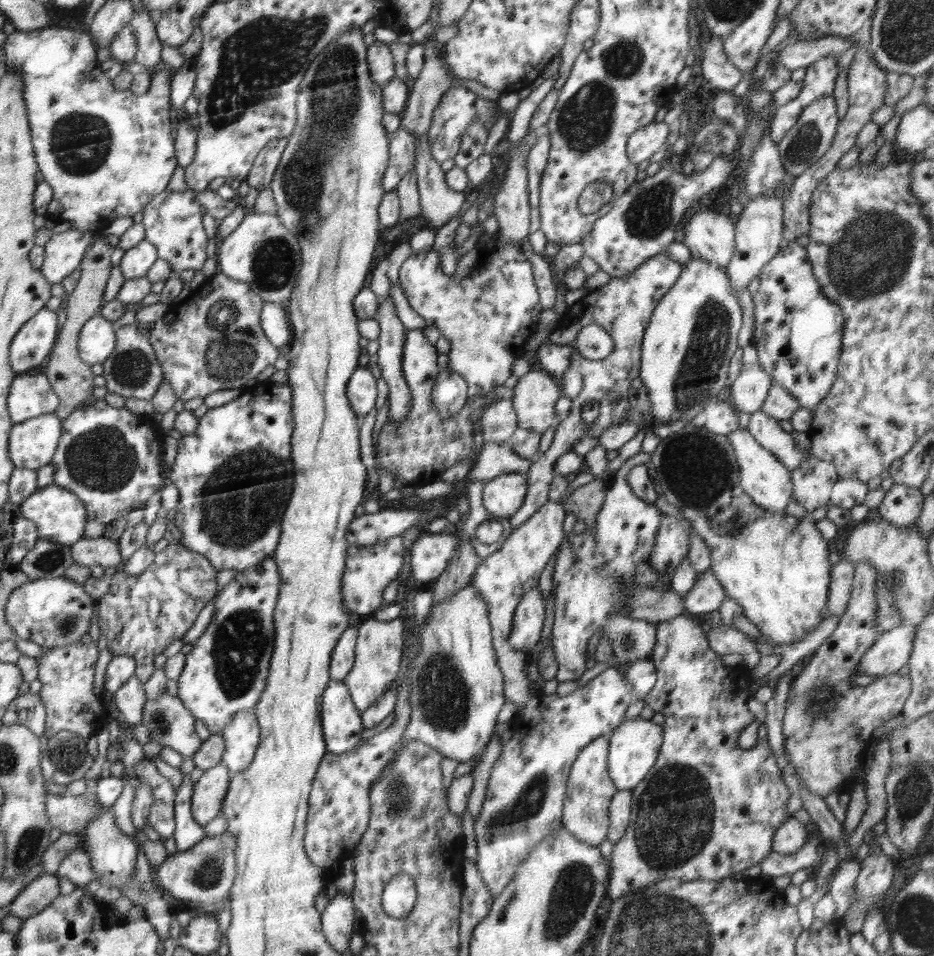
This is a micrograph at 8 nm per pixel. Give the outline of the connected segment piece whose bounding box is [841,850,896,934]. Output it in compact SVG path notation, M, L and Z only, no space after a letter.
M878 850L861 862L861 872L855 882L856 900L841 920L850 934L861 933L866 913L890 888L895 867L895 862Z

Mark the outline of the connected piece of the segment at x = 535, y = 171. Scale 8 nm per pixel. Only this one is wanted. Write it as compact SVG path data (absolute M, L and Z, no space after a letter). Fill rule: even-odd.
M542 134L536 139L527 156L526 168L528 173L527 187L529 194L529 205L536 208L539 205L540 177L547 165L549 155L550 137Z

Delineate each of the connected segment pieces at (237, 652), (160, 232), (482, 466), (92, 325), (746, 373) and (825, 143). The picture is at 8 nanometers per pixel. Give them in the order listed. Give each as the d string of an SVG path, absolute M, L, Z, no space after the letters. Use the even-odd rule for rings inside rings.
M269 556L256 566L238 571L216 598L214 614L204 633L196 640L190 652L185 654L185 665L177 680L177 697L193 716L205 723L212 734L221 734L234 714L254 708L266 686L269 662L275 641L273 614L282 586L277 564Z
M165 189L143 209L141 224L145 227L145 240L157 249L157 258L170 263L173 275L186 269L200 270L207 260L209 240L202 227L202 208L192 189L184 192Z
M485 443L482 452L478 454L476 464L466 474L464 482L484 482L484 485L496 476L506 473L523 472L530 470L534 459L524 459L512 451L508 443Z
M101 314L85 322L77 344L81 359L90 365L102 364L114 350L116 329L114 322Z
M759 362L742 368L731 383L728 401L738 412L756 412L765 401L770 385L774 383Z
M832 94L819 98L812 102L812 105L804 108L792 129L788 130L784 138L777 144L779 157L786 172L796 177L800 176L800 174L816 164L826 154L837 133L837 126L840 123L840 118L837 114L836 101Z

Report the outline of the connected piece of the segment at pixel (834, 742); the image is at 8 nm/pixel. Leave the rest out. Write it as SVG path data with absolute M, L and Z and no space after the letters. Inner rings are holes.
M861 562L855 565L853 588L850 602L844 614L840 617L836 629L830 637L815 650L812 659L802 672L794 677L789 697L785 705L785 715L782 725L782 736L787 752L787 760L797 770L797 775L803 780L806 788L814 794L824 798L828 792L836 790L844 782L851 782L851 788L856 782L854 769L862 758L862 750L874 738L874 730L882 726L890 718L901 714L901 709L910 696L912 685L909 676L890 675L878 677L877 681L866 686L853 686L850 679L856 675L857 664L861 656L874 644L880 636L875 618L877 617L878 603L876 603L877 570L870 564Z

